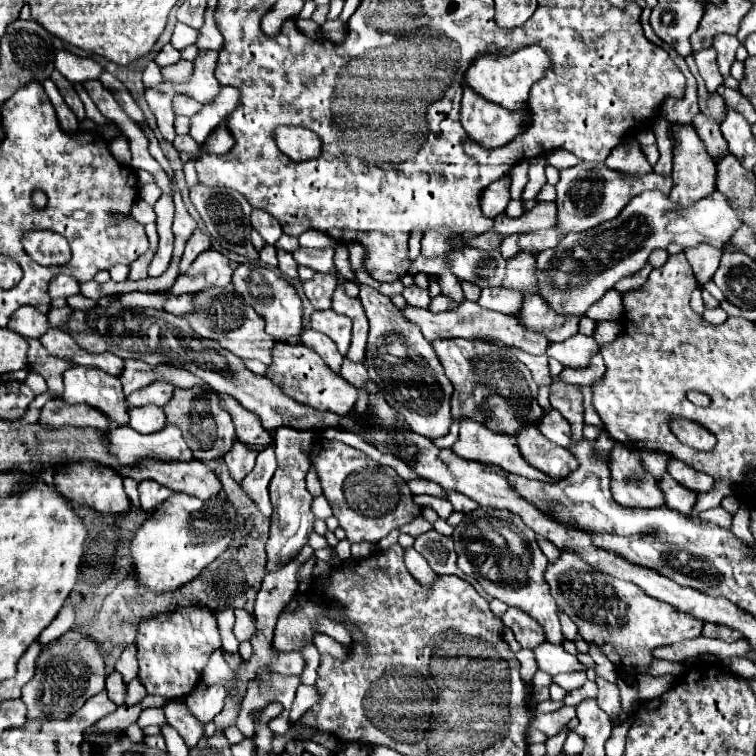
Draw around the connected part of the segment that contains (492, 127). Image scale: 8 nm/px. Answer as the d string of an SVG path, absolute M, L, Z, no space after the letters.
M464 84L462 96L462 126L472 140L484 148L496 148L508 144L512 138L522 134L528 110L506 110Z

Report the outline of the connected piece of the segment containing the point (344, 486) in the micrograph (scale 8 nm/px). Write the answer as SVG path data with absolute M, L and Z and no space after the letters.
M314 438L310 462L318 470L324 496L334 508L334 516L346 530L350 542L372 542L388 536L394 528L410 522L420 514L420 508L412 502L412 492L402 484L402 478L392 468L380 468L374 460L356 448L350 448L336 440Z

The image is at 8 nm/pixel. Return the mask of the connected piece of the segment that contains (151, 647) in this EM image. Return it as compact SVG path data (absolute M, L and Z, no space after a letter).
M184 606L172 612L158 612L142 618L136 636L140 662L138 680L150 694L156 696L188 696L200 682L200 674L208 662L208 656L220 646L222 642L216 612L206 606Z

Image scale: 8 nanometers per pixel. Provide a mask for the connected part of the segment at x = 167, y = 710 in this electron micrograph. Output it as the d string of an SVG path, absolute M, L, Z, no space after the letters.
M170 700L166 706L164 706L164 714L166 714L166 720L178 730L178 734L184 738L184 742L188 746L194 746L202 734L204 734L204 722L200 722L198 718L194 718L190 712L188 712L188 706L180 700Z

